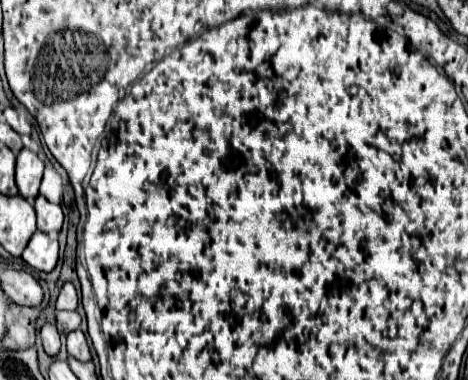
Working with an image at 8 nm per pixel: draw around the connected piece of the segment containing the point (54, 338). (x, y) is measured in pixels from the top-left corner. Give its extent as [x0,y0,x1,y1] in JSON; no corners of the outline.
[42,325,60,357]

